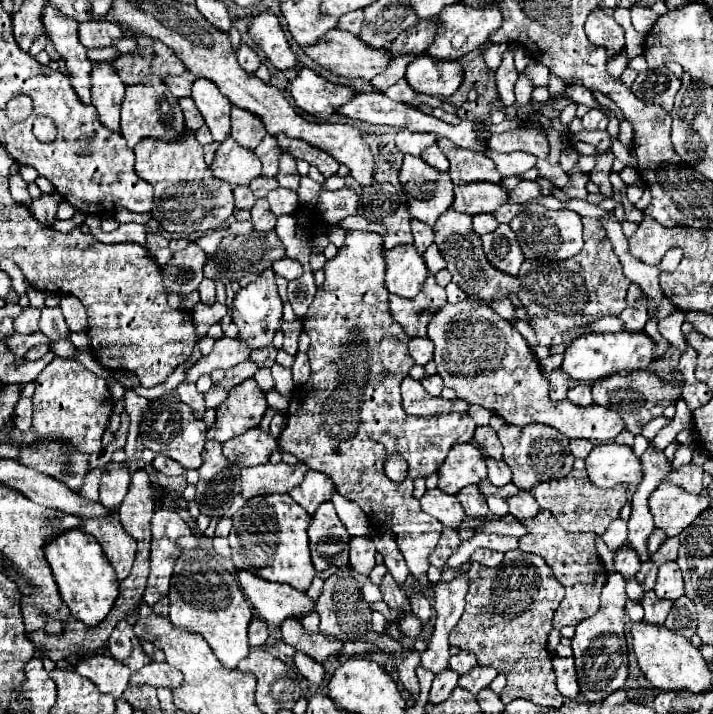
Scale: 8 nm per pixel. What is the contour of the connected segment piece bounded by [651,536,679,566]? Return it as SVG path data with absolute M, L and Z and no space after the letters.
M675 536L675 538L669 538L653 556L651 556L651 560L657 564L657 566L661 566L661 564L665 564L665 562L671 562L671 560L677 560L677 548L679 548L679 538Z

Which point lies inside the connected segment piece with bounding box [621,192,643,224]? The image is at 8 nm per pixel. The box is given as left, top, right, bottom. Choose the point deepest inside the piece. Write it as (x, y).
(633, 215)

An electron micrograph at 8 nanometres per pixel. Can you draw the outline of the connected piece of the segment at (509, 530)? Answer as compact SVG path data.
M489 520L483 522L481 528L477 528L475 532L489 532L489 534L505 534L505 536L515 536L515 538L523 538L527 534L527 528L519 522L519 520Z

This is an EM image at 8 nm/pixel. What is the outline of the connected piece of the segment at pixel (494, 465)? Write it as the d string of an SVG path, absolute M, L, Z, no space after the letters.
M487 458L487 468L489 468L489 480L493 486L505 486L511 482L511 468L507 468L503 460Z

